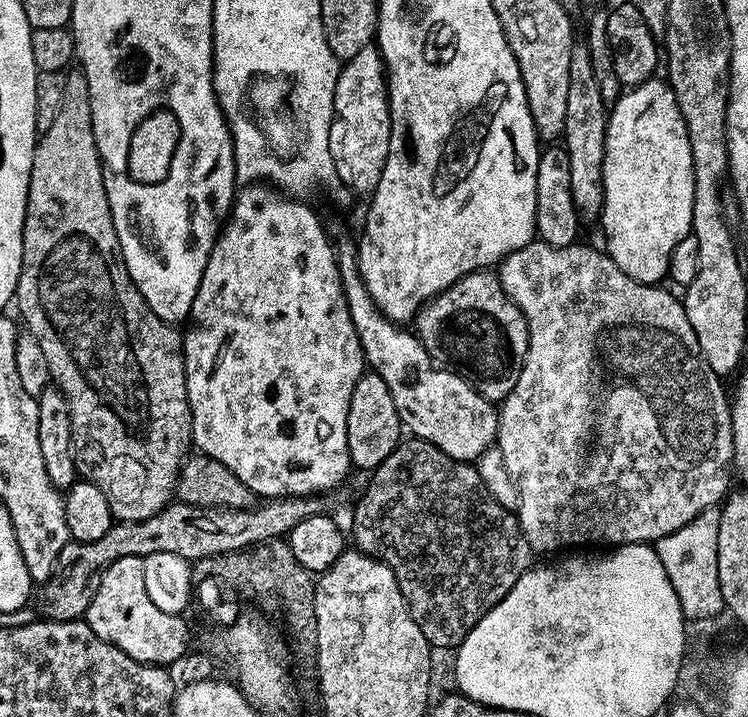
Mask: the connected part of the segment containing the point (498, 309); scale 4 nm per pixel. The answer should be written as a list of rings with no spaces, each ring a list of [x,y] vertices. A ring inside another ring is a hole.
[[[495,271],[471,272],[469,276],[464,276],[450,285],[445,292],[439,292],[416,313],[414,332],[423,342],[424,349],[432,355],[433,360],[451,368],[453,372],[460,373],[490,401],[504,401],[512,393],[522,374],[528,349],[528,323],[522,310],[506,294]]]

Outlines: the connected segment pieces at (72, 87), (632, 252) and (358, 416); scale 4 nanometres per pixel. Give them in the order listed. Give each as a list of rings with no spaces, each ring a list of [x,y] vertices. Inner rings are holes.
[[[69,71],[66,75],[66,90],[62,93],[62,107],[58,109],[58,118],[50,130],[39,133],[32,159],[26,214],[24,215],[24,237],[22,238],[22,270],[18,278],[14,308],[20,311],[19,319],[24,319],[23,327],[42,346],[42,355],[46,357],[46,366],[50,366],[51,383],[59,388],[68,399],[72,414],[72,442],[76,449],[76,470],[87,483],[98,486],[110,502],[110,510],[117,521],[145,520],[173,503],[176,496],[176,484],[180,478],[180,468],[190,455],[192,443],[192,411],[186,390],[186,366],[184,365],[184,338],[175,332],[169,321],[158,318],[150,310],[146,298],[130,278],[128,267],[124,265],[124,256],[120,253],[118,234],[114,230],[114,218],[110,214],[110,202],[104,185],[104,163],[100,160],[98,146],[94,138],[94,126],[90,114],[90,86],[83,71]]]
[[[660,78],[629,87],[608,113],[606,158],[604,159],[604,210],[599,227],[604,227],[604,244],[609,258],[630,278],[659,285],[668,275],[670,254],[692,231],[694,170],[686,122],[678,110],[670,85]]]
[[[365,371],[358,386],[354,386],[354,394],[350,398],[350,414],[346,418],[346,432],[348,453],[357,469],[360,467],[375,470],[382,462],[386,462],[386,458],[390,458],[393,450],[402,443],[402,425],[398,410],[394,406],[394,394],[390,394],[390,386],[386,386],[386,382],[374,371]]]

